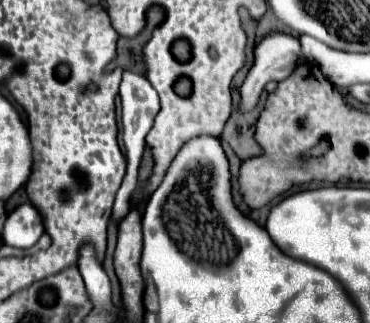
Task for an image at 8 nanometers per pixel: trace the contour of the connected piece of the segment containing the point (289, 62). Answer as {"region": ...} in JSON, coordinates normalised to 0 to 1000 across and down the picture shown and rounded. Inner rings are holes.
{"region":[[[727,105],[689,142],[689,198],[678,204],[657,266],[641,341],[651,353],[678,347],[727,248],[770,248],[814,186],[808,124],[776,105]]]}

